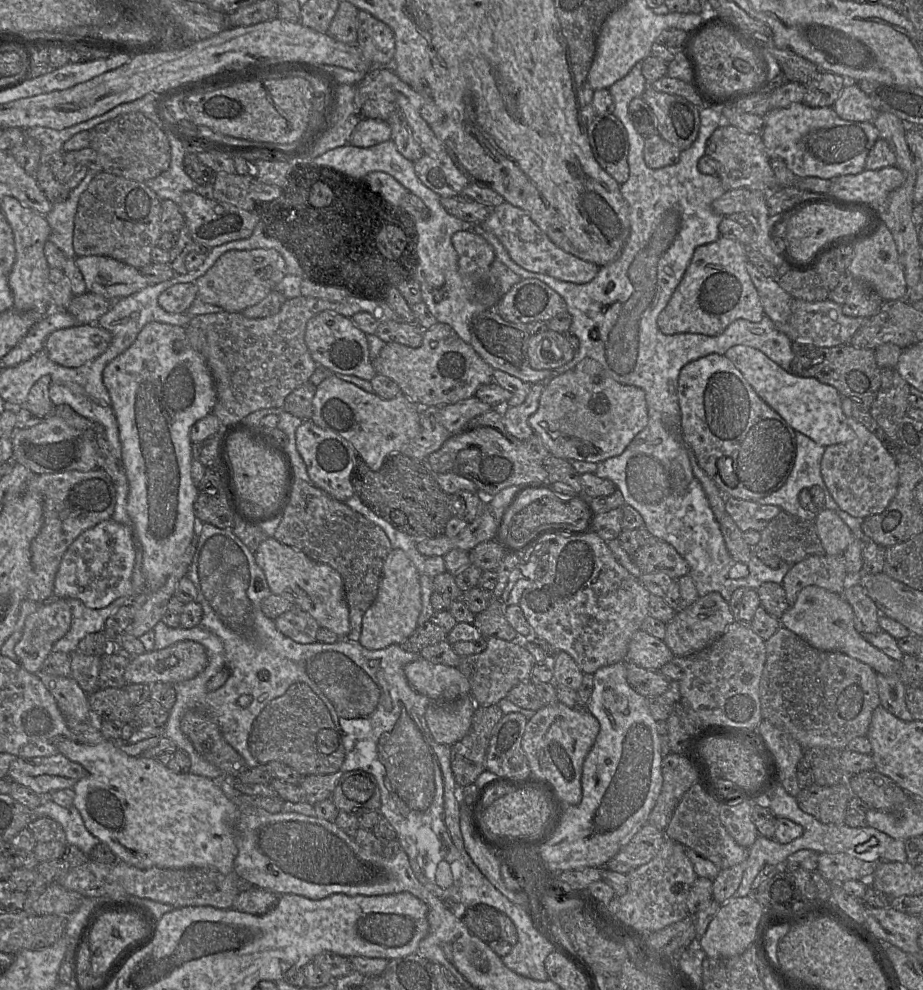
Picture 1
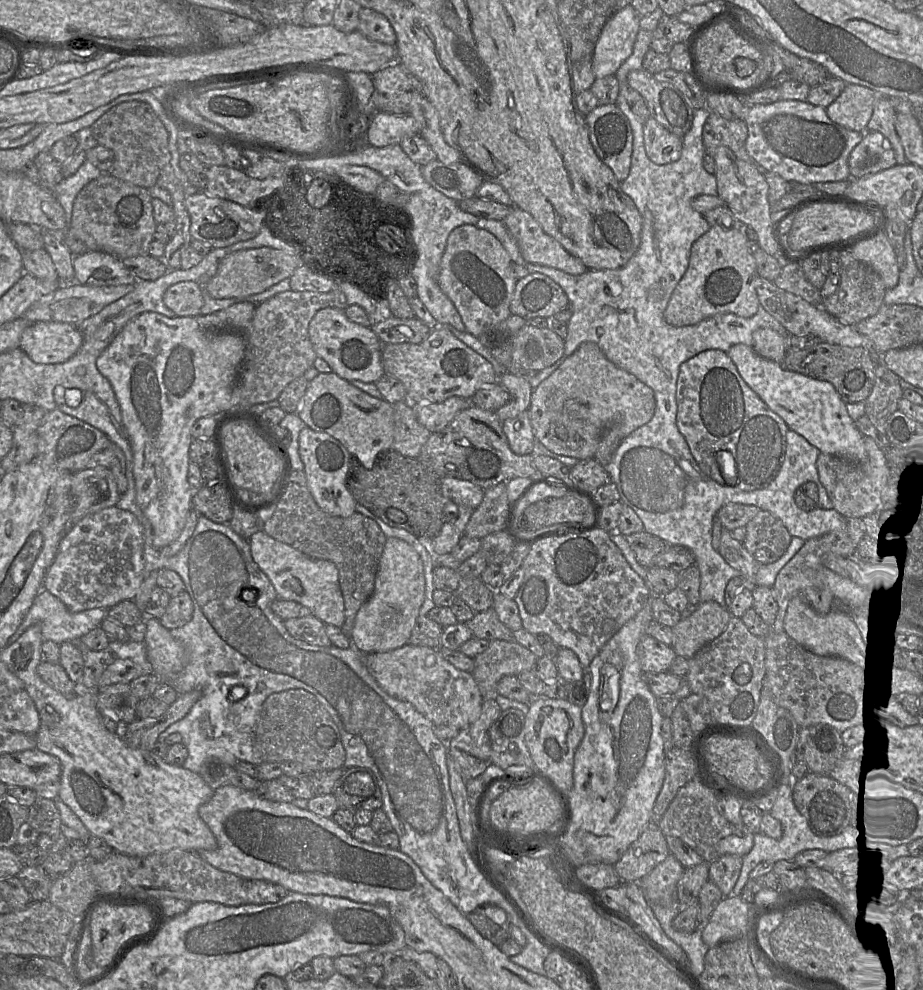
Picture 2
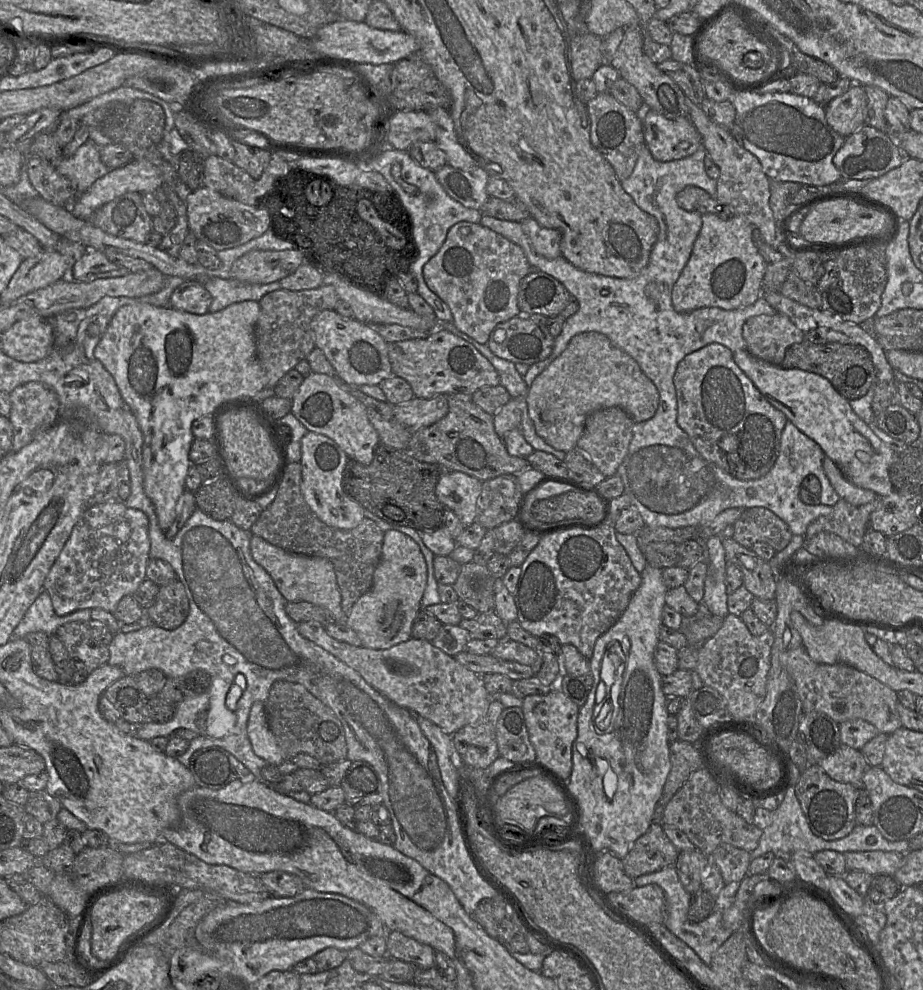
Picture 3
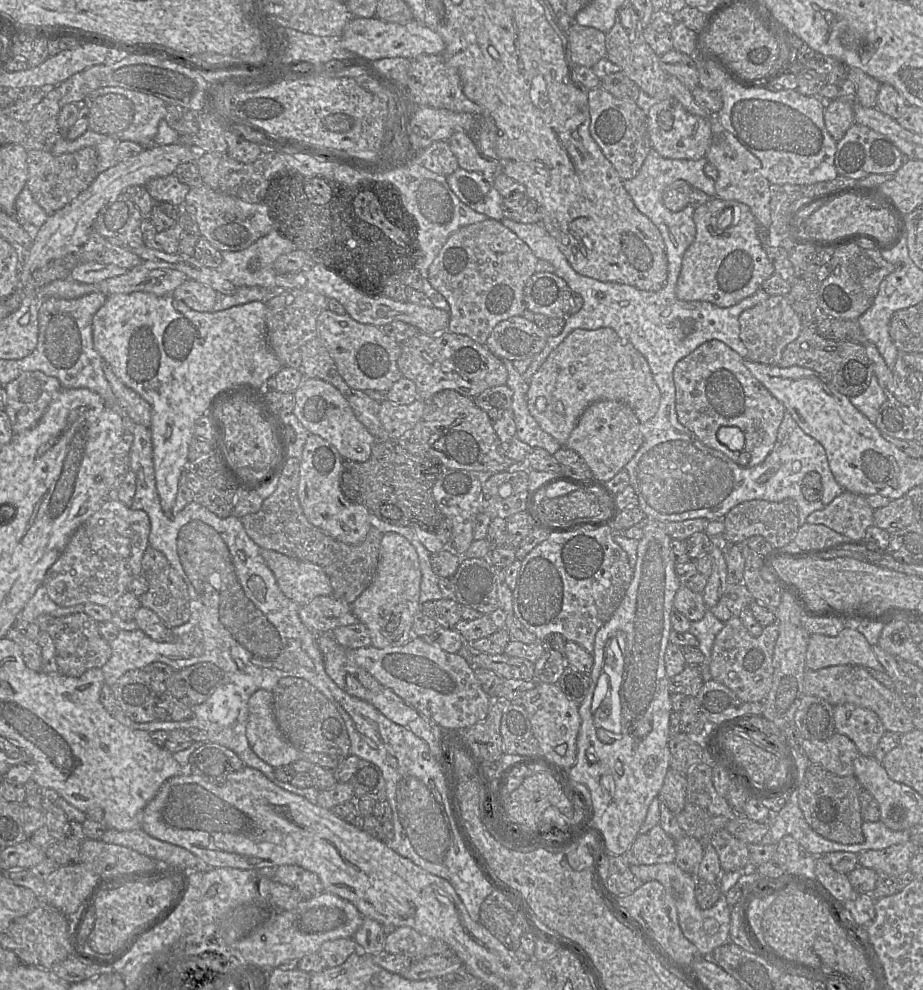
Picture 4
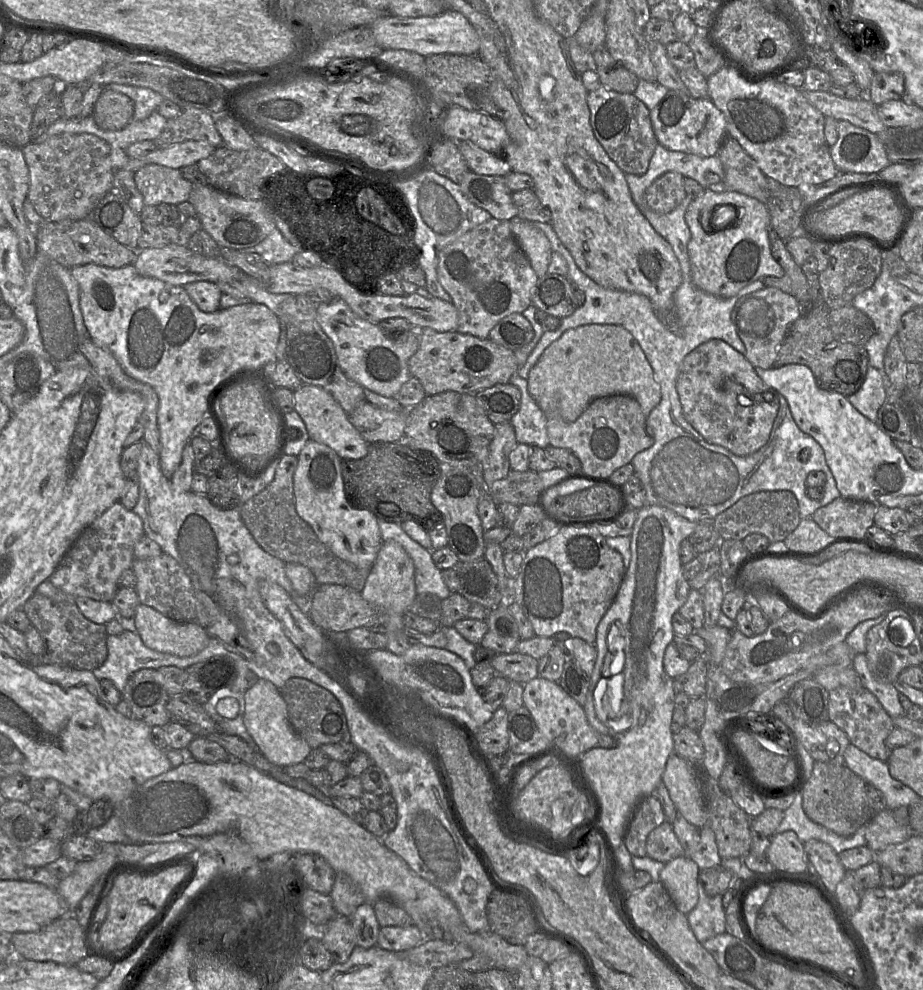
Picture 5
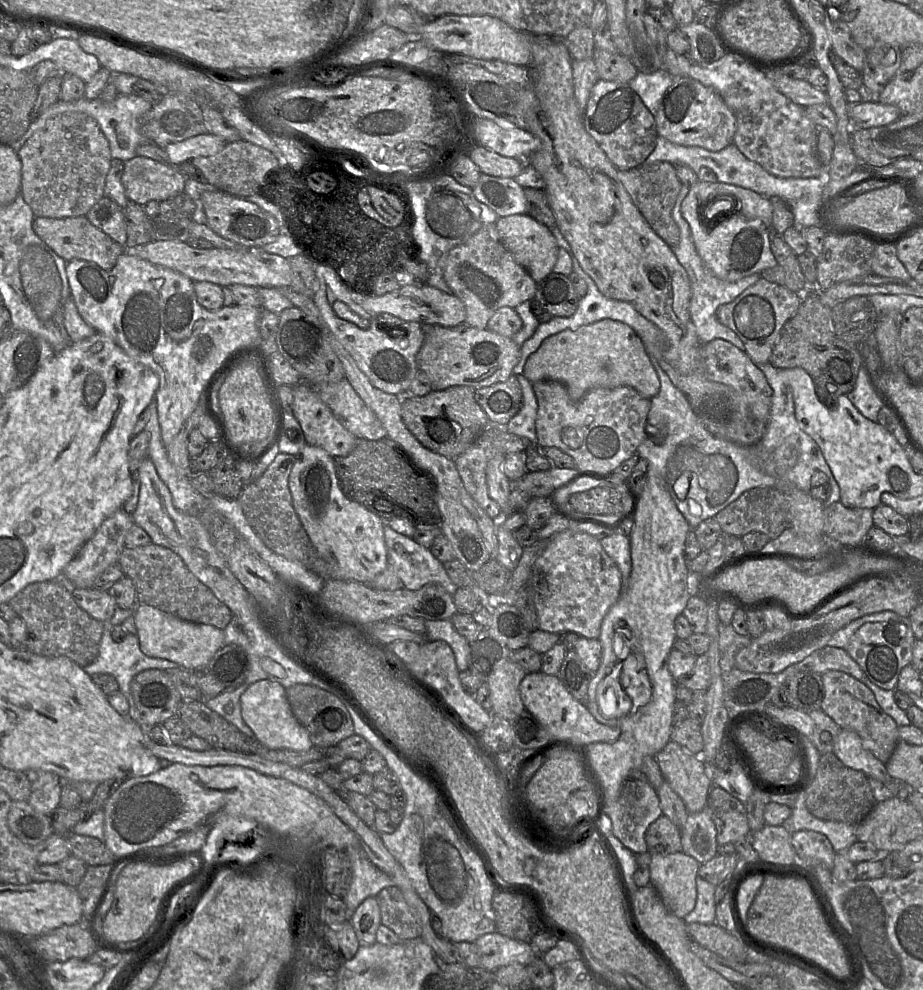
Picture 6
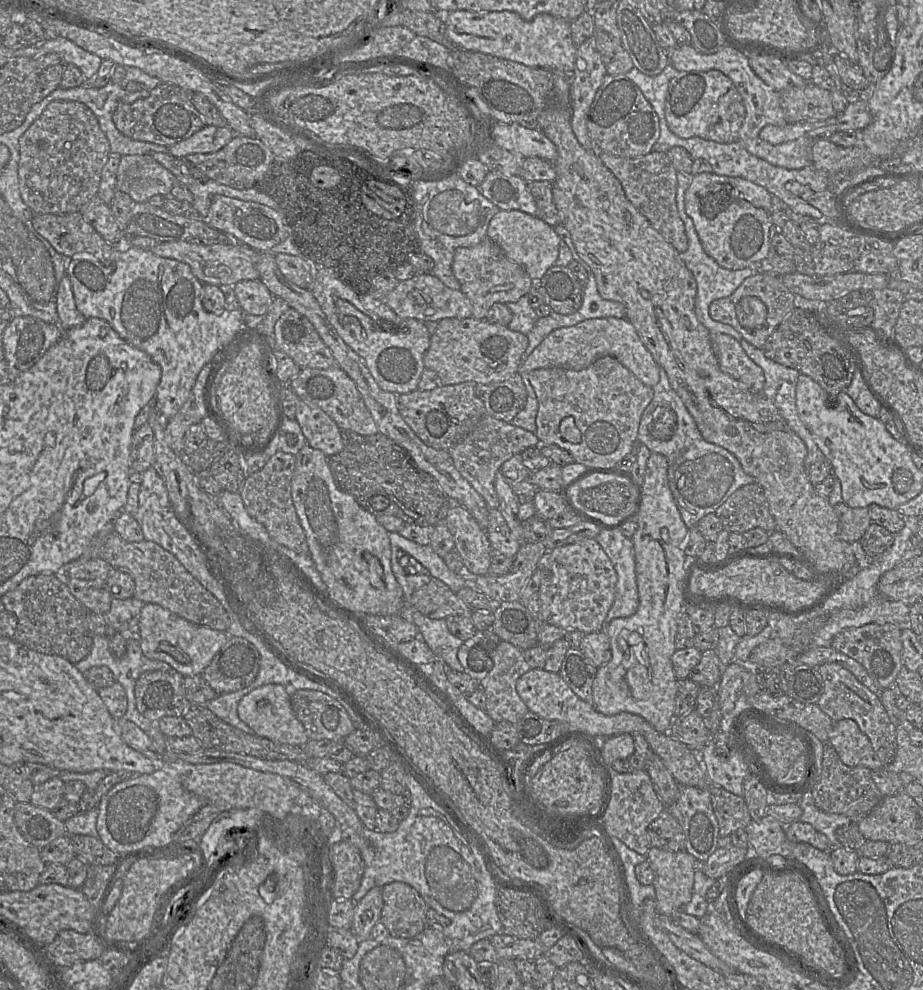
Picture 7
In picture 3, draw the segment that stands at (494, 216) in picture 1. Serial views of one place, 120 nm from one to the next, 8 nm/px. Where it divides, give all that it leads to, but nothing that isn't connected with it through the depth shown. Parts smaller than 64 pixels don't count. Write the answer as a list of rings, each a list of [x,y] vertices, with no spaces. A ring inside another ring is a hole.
[[[531,216],[520,223],[535,253],[548,259],[561,256],[561,234],[558,230],[542,227]]]

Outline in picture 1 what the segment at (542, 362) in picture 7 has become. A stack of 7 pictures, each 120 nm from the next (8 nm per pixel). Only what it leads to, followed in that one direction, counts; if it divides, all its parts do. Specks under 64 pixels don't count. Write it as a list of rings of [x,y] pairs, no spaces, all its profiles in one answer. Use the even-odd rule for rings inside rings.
[[[591,358],[547,380],[537,410],[528,423],[551,455],[565,459],[600,463],[623,453],[648,423],[645,392],[621,384],[606,374]]]

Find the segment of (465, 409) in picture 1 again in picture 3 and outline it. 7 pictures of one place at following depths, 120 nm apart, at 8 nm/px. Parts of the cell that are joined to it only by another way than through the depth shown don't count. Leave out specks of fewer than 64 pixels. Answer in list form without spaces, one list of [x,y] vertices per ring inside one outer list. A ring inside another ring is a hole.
[[[447,395],[432,398],[413,397],[406,403],[393,406],[394,416],[411,434],[432,425],[448,412]]]

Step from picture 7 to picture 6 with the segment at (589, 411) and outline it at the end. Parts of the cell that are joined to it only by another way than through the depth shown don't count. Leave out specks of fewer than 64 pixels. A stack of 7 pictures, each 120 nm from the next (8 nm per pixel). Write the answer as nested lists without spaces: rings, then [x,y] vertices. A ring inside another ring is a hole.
[[[537,381],[532,383],[532,389],[538,405],[535,423],[537,445],[541,448],[556,447],[570,455],[577,470],[598,475],[610,474],[622,462],[629,459],[648,437],[646,424],[651,400],[642,397],[631,387],[595,388],[587,392],[579,401],[573,401],[565,385],[558,381]]]

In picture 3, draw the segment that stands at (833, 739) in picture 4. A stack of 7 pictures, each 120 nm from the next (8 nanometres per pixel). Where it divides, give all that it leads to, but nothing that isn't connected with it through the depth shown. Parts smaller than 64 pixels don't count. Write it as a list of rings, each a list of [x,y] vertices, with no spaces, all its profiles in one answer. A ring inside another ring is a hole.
[[[841,744],[838,749],[818,765],[833,780],[863,788],[863,775],[870,766],[860,750]]]

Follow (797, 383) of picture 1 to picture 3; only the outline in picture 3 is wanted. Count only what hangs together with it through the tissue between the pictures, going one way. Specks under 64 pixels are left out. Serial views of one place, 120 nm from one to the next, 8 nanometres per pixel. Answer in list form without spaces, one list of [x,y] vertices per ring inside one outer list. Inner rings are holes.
[[[747,350],[734,352],[733,357],[737,366],[759,392],[784,413],[788,421],[815,441],[825,457],[830,458],[850,482],[875,492],[880,498],[894,491],[889,478],[889,469],[894,463],[894,451],[857,416],[849,401],[827,379],[798,369],[783,369],[779,365],[754,357]]]

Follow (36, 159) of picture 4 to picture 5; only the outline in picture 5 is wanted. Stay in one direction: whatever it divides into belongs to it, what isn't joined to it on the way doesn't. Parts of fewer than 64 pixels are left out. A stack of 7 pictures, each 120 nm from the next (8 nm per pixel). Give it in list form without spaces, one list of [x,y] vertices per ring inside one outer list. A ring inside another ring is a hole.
[[[63,133],[43,143],[30,142],[23,149],[30,174],[27,198],[45,221],[88,218],[98,202],[113,188],[110,146],[89,133]]]

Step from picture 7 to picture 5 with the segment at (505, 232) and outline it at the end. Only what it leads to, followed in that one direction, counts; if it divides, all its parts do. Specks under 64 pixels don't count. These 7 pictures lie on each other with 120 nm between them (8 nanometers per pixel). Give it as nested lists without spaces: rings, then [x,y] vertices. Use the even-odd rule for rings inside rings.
[[[518,216],[510,220],[510,228],[537,276],[543,277],[548,273],[553,252],[549,239],[532,222]]]

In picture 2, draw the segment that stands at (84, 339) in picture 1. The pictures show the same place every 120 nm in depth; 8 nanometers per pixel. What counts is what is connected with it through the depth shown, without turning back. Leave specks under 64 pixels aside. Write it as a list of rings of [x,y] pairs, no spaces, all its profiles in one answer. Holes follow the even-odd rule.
[[[38,321],[22,332],[19,348],[38,364],[57,364],[69,360],[83,343],[77,325],[58,321]]]

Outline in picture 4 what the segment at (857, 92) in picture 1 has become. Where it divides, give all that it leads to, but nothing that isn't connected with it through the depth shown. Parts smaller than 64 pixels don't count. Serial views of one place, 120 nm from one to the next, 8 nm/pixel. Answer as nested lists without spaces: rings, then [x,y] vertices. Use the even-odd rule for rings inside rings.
[[[833,99],[825,101],[824,124],[832,136],[838,142],[854,122],[854,100],[853,99]]]

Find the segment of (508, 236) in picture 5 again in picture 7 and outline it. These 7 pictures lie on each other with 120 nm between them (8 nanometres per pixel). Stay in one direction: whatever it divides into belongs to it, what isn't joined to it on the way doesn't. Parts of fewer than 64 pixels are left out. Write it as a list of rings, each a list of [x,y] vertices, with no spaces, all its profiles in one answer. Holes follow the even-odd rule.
[[[488,237],[473,247],[458,248],[454,254],[452,271],[461,285],[460,291],[469,301],[472,317],[478,320],[486,320],[493,304],[517,302],[533,287],[533,281],[521,265],[510,260]]]

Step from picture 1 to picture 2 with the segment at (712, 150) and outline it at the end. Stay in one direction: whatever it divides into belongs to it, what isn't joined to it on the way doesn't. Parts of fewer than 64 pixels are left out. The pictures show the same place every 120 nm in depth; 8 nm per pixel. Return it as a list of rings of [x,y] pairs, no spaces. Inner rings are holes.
[[[710,113],[703,128],[705,152],[713,157],[715,150],[724,146],[732,150],[737,158],[753,162],[745,147],[747,136],[745,121],[727,120],[716,113]]]

